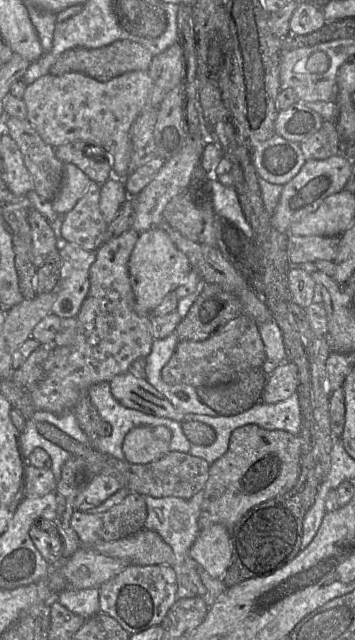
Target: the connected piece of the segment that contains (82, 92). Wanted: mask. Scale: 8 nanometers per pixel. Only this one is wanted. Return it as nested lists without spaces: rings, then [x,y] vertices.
[[[148,70],[128,71],[108,81],[99,81],[78,71],[61,75],[48,73],[27,85],[22,99],[27,108],[27,120],[44,142],[54,148],[74,140],[98,145],[108,154],[107,157],[111,158],[113,175],[124,178],[128,174],[132,151],[130,128],[138,114],[145,108],[151,87],[152,79]]]

